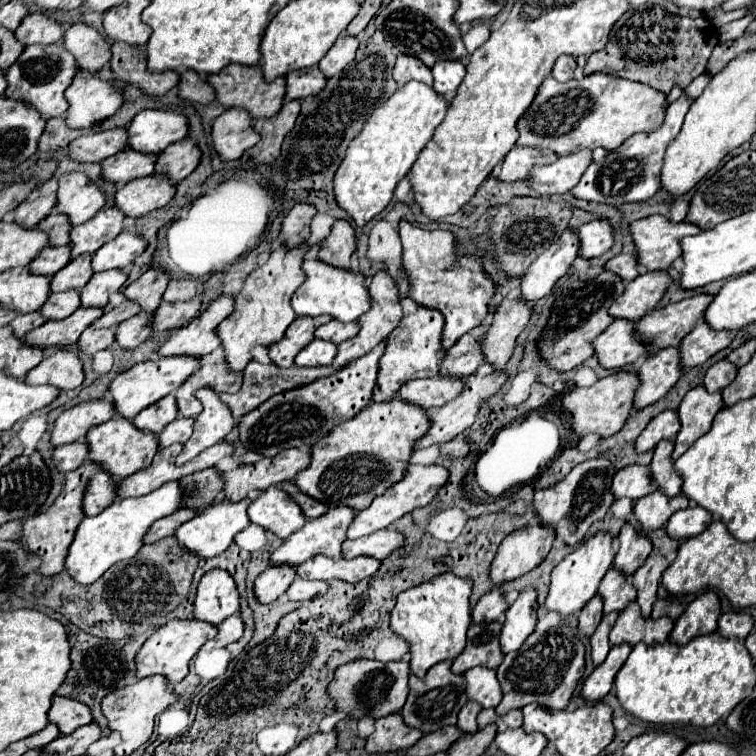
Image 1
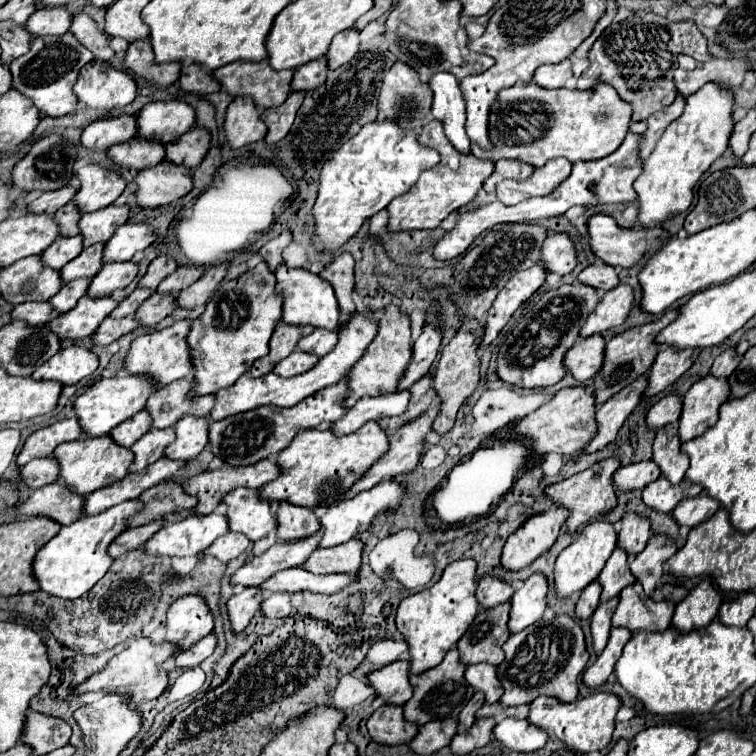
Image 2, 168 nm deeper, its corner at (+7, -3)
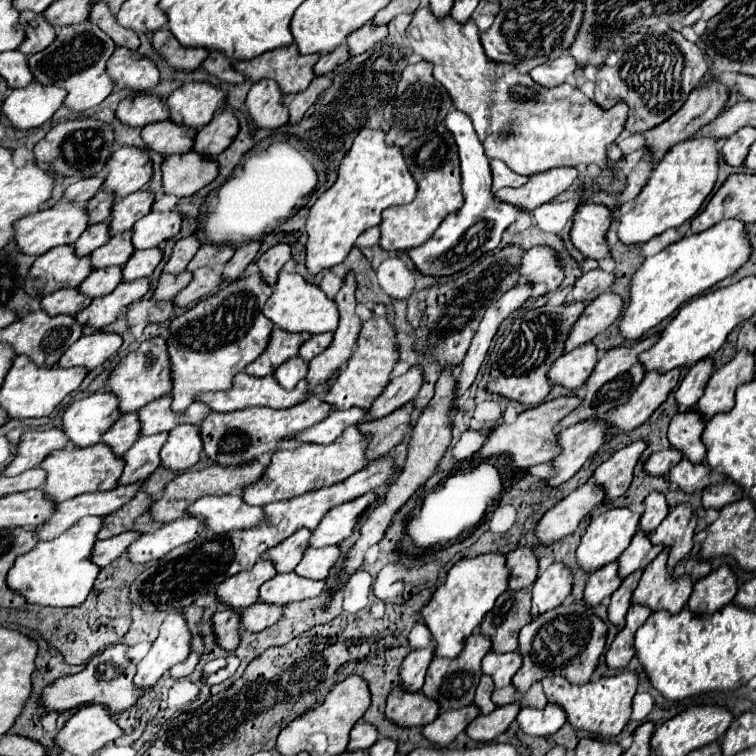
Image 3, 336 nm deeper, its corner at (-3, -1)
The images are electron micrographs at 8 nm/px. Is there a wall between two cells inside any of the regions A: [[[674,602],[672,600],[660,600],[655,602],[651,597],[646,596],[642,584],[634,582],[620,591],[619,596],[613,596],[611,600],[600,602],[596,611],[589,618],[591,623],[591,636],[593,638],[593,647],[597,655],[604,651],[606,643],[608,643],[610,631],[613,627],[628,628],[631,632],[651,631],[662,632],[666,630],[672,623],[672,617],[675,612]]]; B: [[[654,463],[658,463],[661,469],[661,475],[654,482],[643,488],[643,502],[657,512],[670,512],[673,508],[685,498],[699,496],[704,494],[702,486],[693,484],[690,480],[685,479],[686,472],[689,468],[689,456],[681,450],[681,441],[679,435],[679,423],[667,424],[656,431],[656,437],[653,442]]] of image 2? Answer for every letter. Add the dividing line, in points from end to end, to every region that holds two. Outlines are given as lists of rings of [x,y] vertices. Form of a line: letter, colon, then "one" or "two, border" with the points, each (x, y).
A: two, border (619, 596), (618, 603), (610, 620), (612, 627)
B: two, border (661, 475), (663, 474), (672, 484), (676, 484), (684, 479)

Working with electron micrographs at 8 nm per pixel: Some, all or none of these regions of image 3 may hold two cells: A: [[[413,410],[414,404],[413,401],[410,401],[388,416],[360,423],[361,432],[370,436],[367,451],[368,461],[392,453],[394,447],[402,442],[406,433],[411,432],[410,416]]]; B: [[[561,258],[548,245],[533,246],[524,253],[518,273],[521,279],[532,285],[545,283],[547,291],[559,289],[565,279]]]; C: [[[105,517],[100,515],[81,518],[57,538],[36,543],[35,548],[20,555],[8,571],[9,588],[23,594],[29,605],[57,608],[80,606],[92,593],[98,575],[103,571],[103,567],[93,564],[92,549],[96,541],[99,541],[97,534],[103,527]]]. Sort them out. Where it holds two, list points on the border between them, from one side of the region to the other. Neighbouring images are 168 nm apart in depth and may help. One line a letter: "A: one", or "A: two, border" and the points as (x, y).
A: one
B: one
C: one

